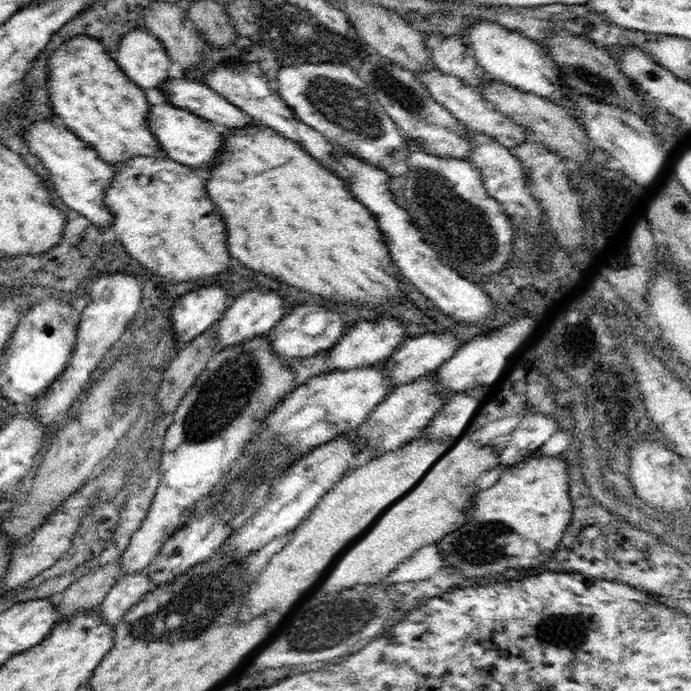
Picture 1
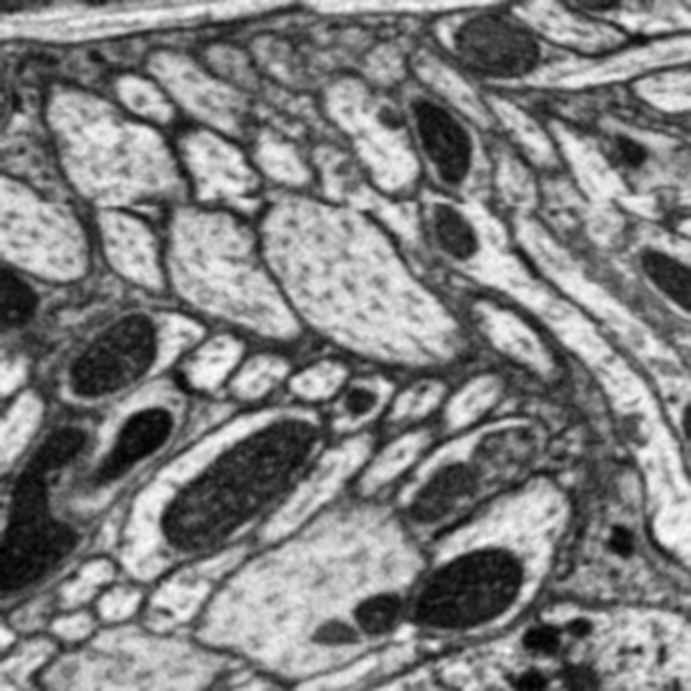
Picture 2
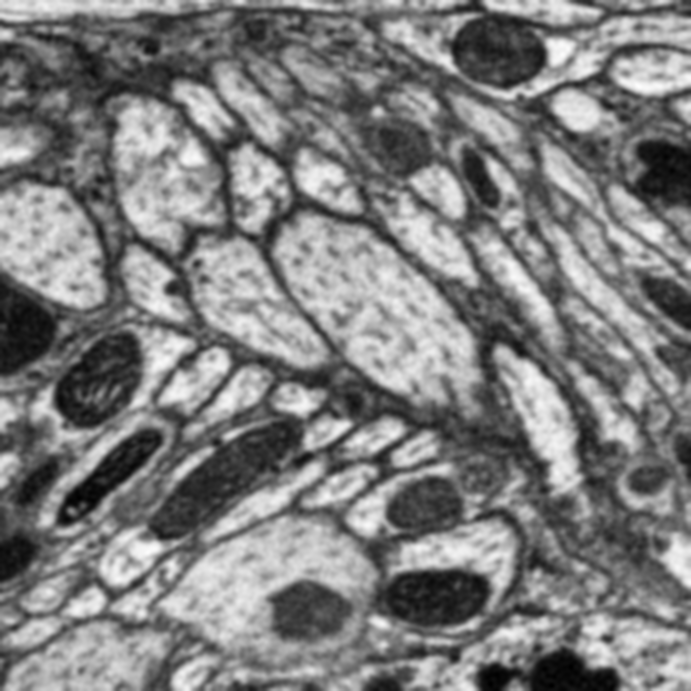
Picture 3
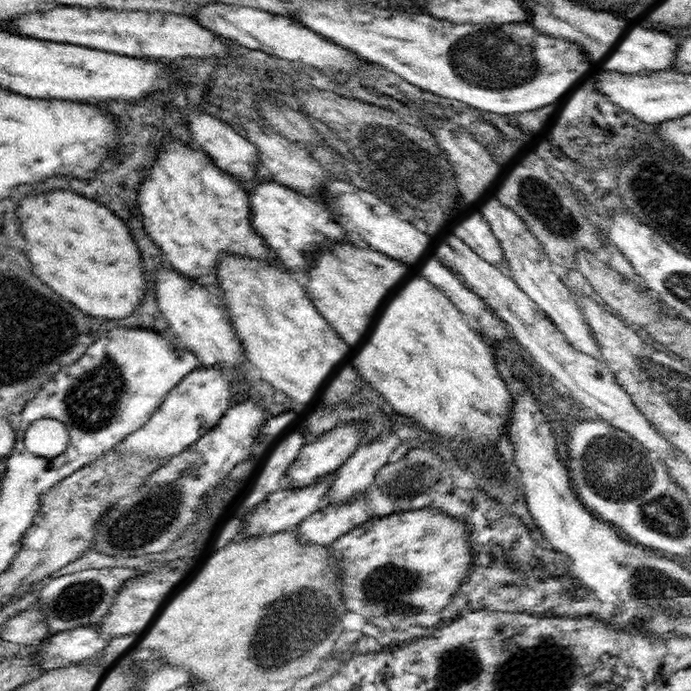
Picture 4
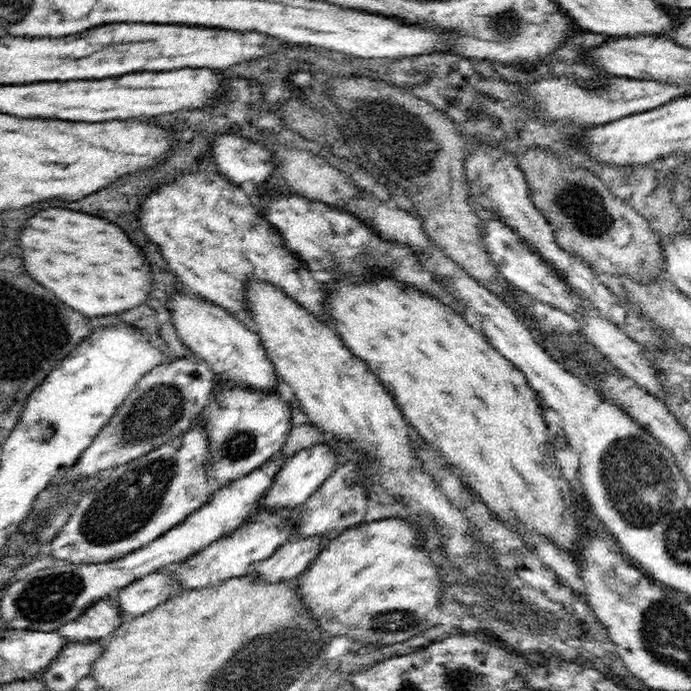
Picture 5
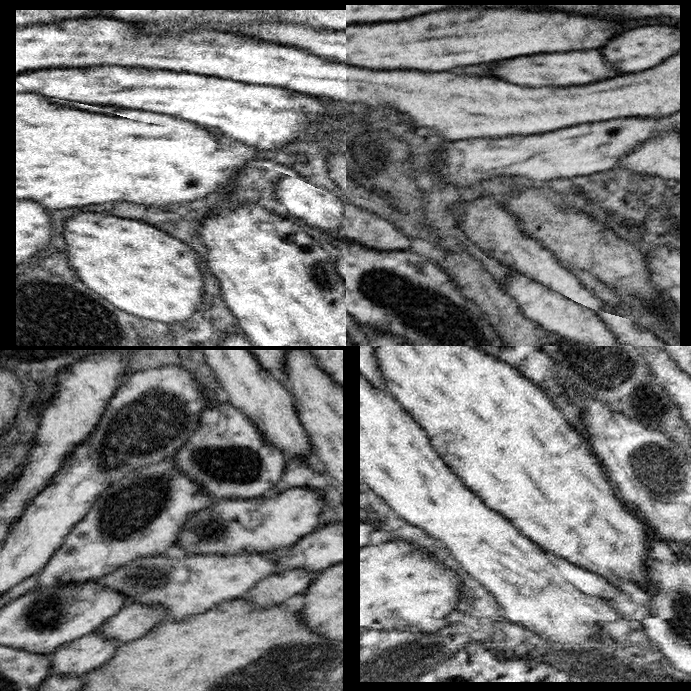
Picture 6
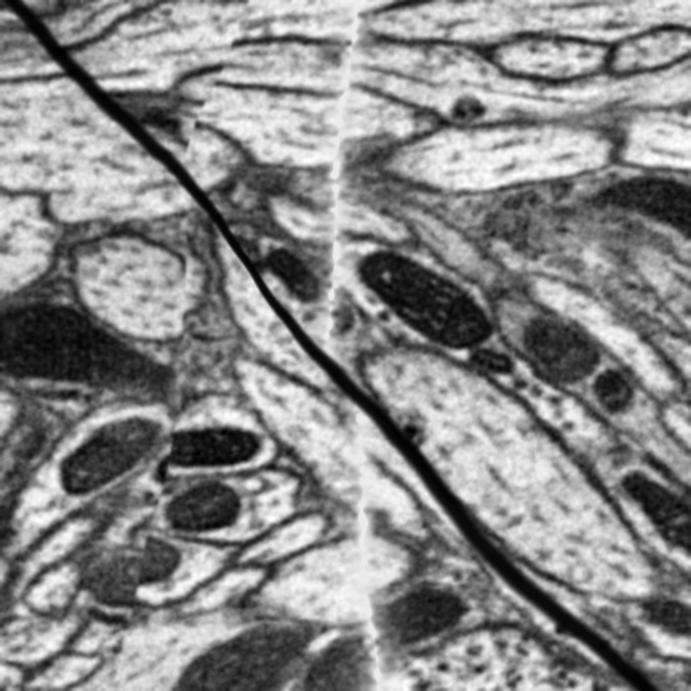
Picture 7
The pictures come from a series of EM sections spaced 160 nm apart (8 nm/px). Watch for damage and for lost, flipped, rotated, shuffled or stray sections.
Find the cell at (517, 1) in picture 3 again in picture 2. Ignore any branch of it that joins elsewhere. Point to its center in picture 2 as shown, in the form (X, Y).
(546, 16)

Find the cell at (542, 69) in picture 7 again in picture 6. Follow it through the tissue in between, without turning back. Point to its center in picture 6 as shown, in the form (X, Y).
(550, 69)

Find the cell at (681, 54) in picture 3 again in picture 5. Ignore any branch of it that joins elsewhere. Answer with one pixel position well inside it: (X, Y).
(602, 3)

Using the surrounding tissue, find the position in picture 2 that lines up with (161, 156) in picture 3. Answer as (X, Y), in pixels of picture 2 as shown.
(133, 166)

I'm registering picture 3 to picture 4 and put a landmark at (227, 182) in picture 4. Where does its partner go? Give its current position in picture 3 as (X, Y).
(226, 178)

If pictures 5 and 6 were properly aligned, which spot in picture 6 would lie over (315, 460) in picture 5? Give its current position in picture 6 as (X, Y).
(328, 492)

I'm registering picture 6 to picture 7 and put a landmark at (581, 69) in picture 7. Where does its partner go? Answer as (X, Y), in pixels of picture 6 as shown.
(549, 80)

